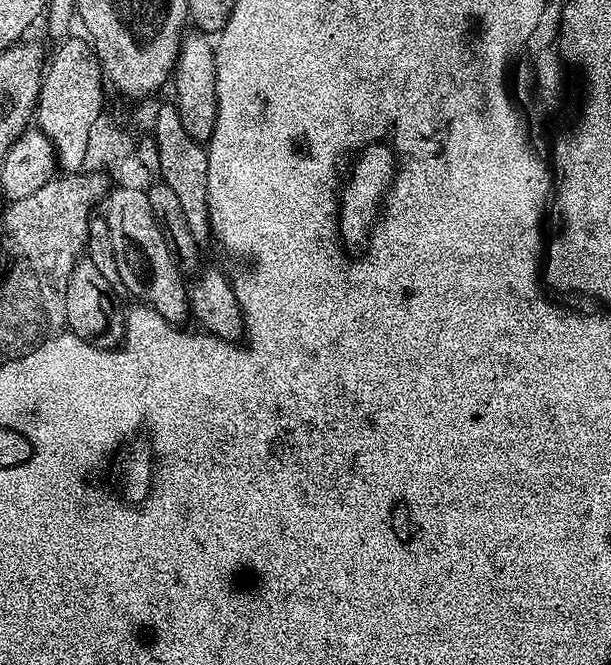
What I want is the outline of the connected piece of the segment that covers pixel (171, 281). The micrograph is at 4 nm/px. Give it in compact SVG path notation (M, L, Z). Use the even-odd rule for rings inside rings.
M116 186L106 197L108 211L106 217L113 238L114 254L117 255L118 270L121 278L127 284L127 291L139 298L149 308L158 310L162 318L179 325L188 320L189 285L163 238L163 230L151 212L150 199L147 191L142 189L124 189ZM140 259L144 259L144 264ZM144 268L144 273L140 273Z

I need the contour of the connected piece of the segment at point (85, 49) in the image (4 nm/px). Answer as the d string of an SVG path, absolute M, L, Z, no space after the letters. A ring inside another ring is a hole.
M68 38L57 48L60 49L53 56L51 53L44 70L44 77L40 79L40 97L36 103L34 120L40 131L44 132L46 138L50 138L50 142L55 146L59 167L65 173L76 174L84 168L83 159L86 155L86 144L89 141L90 126L106 108L104 106L106 81L104 69L100 66L100 59L96 57L96 52L87 39Z

